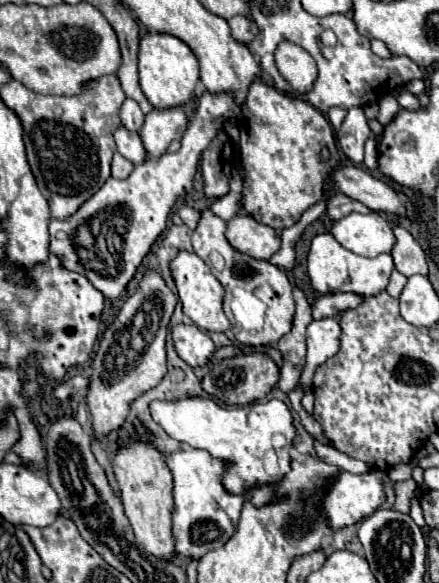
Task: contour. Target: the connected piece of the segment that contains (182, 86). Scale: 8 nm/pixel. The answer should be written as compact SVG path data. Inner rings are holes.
M150 32L140 40L138 74L140 74L140 88L156 110L178 108L186 106L194 98L194 88L198 82L198 60L182 40L170 34Z

